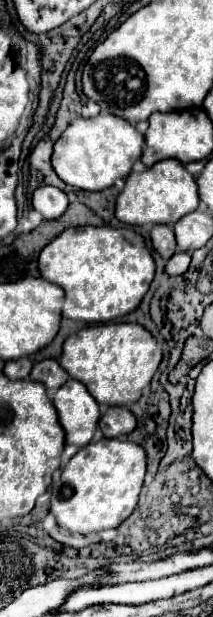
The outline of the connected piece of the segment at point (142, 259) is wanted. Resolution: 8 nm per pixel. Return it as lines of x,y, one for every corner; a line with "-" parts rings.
78,226
66,228
40,252
38,268
44,280
58,284
66,292
62,308
66,318
100,324
138,308
154,280
156,262
136,230

